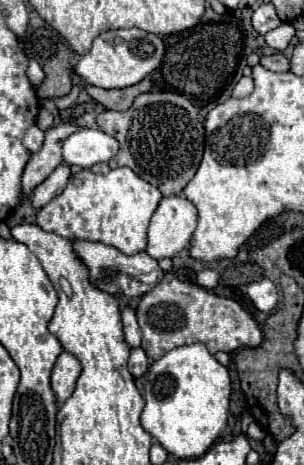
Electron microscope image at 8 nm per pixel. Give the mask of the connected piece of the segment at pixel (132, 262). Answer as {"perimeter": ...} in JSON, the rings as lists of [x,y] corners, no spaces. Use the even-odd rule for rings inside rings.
{"perimeter":[[[74,239],[74,251],[76,255],[86,263],[86,267],[90,269],[90,281],[98,287],[98,289],[104,289],[112,295],[126,295],[130,299],[134,297],[140,297],[140,295],[146,295],[156,283],[160,283],[160,279],[164,277],[164,271],[160,269],[158,261],[152,259],[148,253],[138,253],[138,255],[124,255],[122,251],[114,249],[114,247],[108,247],[104,243],[92,243],[92,241],[78,241]],[[152,271],[156,271],[156,283],[144,283],[142,279],[146,275],[150,275]]]}

